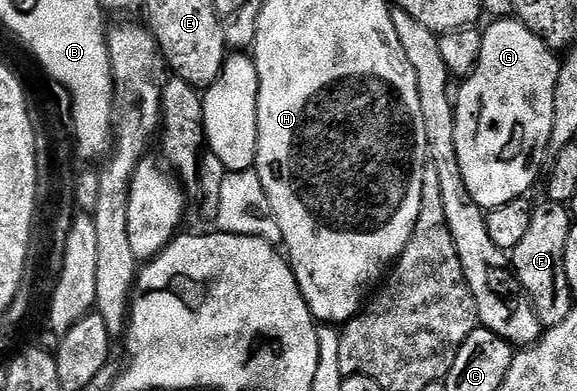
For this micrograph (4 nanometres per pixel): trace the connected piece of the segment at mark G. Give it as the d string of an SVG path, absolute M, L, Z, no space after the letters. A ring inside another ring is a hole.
M498 18L492 24L484 28L482 32L482 45L478 60L474 63L474 70L461 81L462 89L457 89L456 103L454 105L454 137L456 138L456 158L460 158L460 174L464 174L464 186L468 186L468 194L476 198L476 202L483 210L489 210L496 206L504 206L504 202L512 202L527 195L526 191L534 184L534 176L530 173L530 159L537 154L538 148L546 148L550 142L552 130L552 98L556 90L556 78L558 77L559 57L537 36L532 30L523 26L517 18Z

